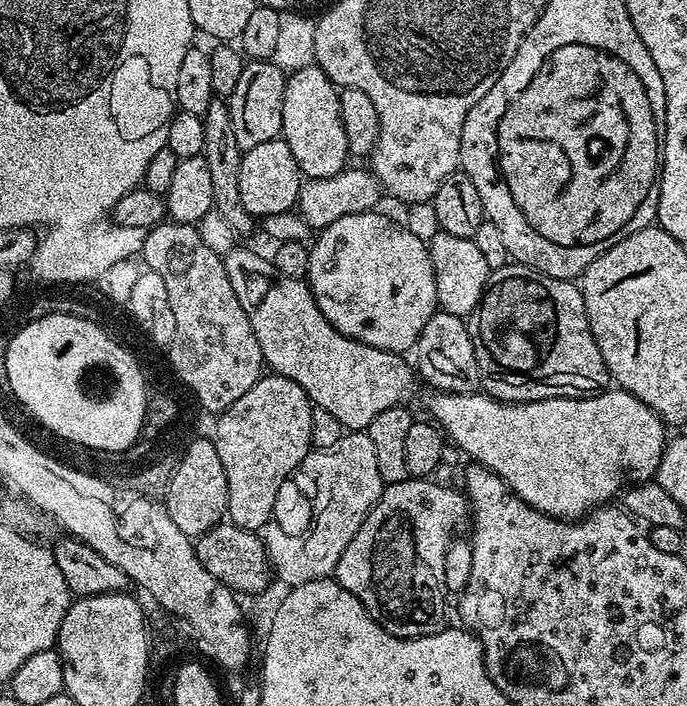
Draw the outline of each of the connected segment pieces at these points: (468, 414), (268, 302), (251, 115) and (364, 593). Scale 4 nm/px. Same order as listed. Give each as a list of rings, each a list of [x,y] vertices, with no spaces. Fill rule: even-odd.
[[[605,390],[599,394],[589,395],[587,398],[573,398],[563,396],[562,398],[550,398],[549,400],[535,400],[525,404],[503,404],[501,400],[495,400],[493,396],[481,394],[479,391],[467,392],[466,394],[454,394],[453,392],[436,392],[432,400],[431,419],[442,429],[445,437],[452,440],[465,452],[469,461],[481,464],[490,469],[494,474],[498,474],[507,482],[508,489],[512,491],[522,502],[526,502],[534,510],[542,514],[552,516],[555,520],[573,521],[582,518],[592,509],[607,505],[609,502],[621,495],[624,489],[632,487],[634,484],[642,484],[646,480],[655,477],[660,458],[664,453],[666,443],[666,425],[657,416],[656,412],[650,410],[641,400],[634,398],[623,390]]]
[[[248,248],[230,249],[223,262],[230,286],[234,286],[234,294],[250,318],[265,365],[275,375],[298,382],[313,405],[334,414],[345,430],[367,430],[378,414],[411,398],[418,385],[413,365],[407,364],[403,355],[366,346],[336,332],[318,310],[318,302],[304,280],[278,275],[267,255],[259,256]]]
[[[248,60],[245,63],[242,74],[238,77],[238,86],[234,86],[234,94],[226,100],[234,139],[242,153],[254,150],[254,146],[259,146],[262,142],[277,139],[283,133],[282,102],[285,79],[286,72],[272,60]]]
[[[409,478],[384,485],[380,501],[362,522],[358,534],[350,538],[350,546],[338,558],[334,578],[362,602],[362,606],[392,636],[409,640],[415,636],[434,634],[444,620],[444,559],[454,539],[452,531],[465,527],[470,516],[468,497],[459,487],[443,488],[432,478]]]

